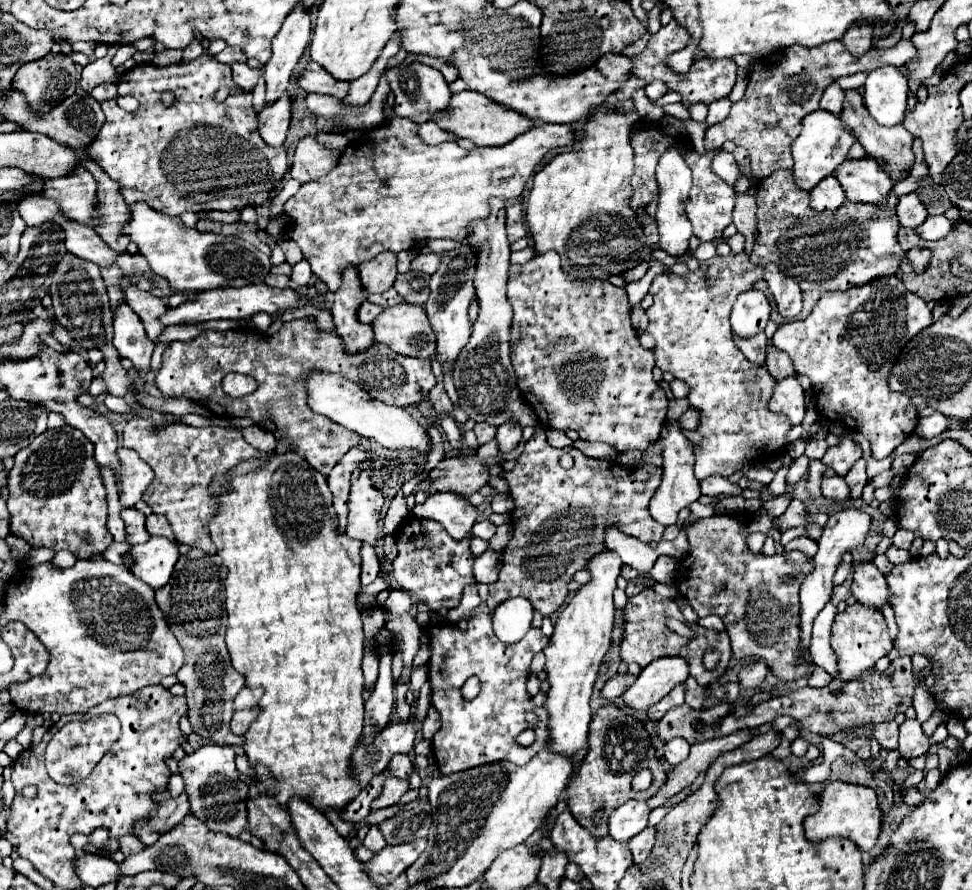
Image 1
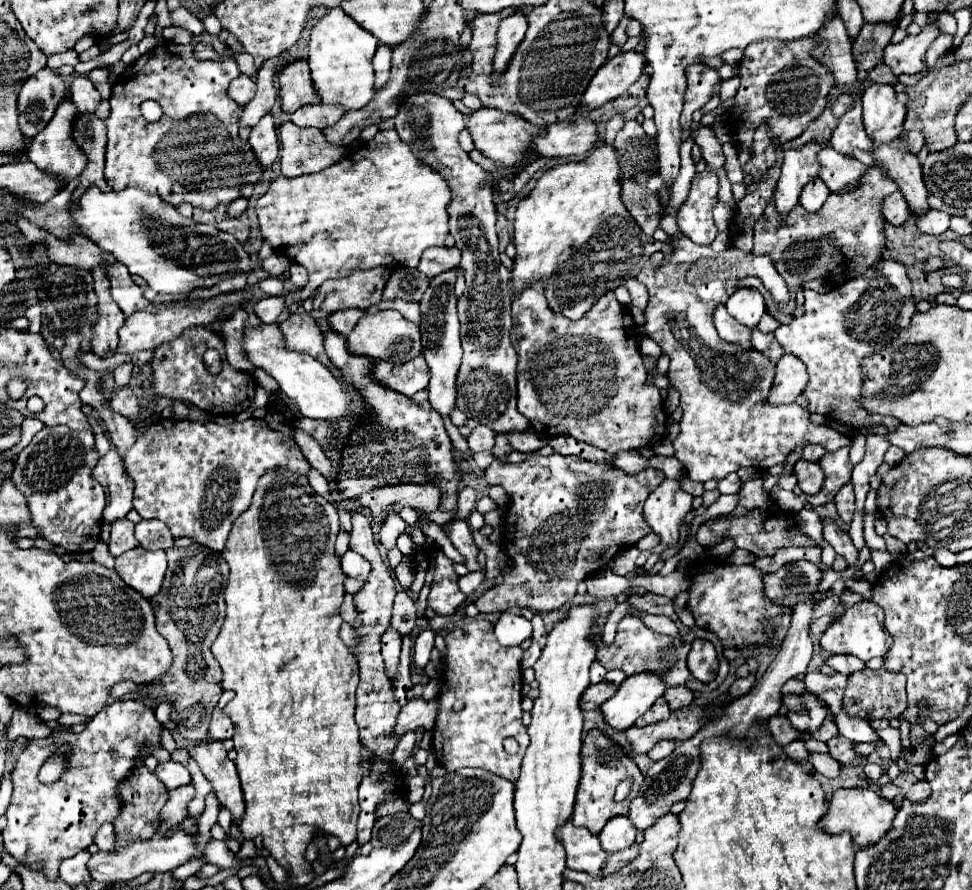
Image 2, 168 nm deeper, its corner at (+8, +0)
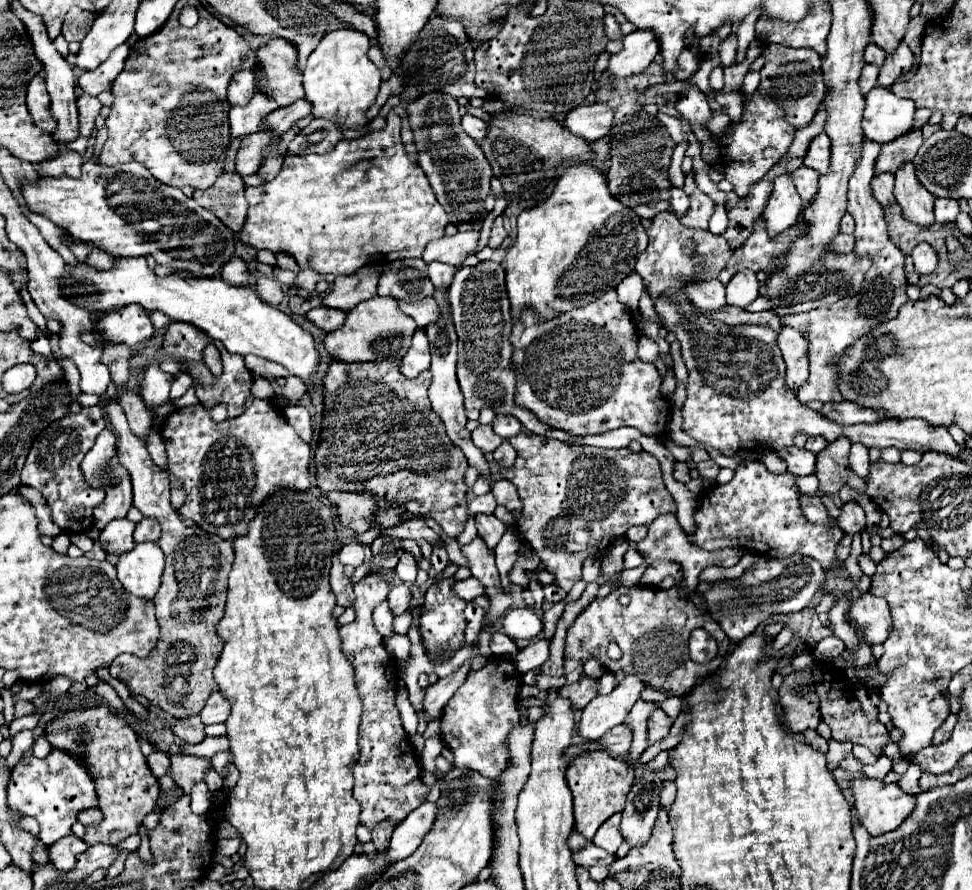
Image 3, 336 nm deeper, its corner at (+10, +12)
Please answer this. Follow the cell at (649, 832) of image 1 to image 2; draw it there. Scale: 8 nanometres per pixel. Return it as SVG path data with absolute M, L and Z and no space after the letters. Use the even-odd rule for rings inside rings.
M633 844L631 848L619 850L615 854L607 856L607 864L603 864L603 874L615 874L617 870L621 870L625 864L629 864L629 860L633 860L639 854L639 846Z

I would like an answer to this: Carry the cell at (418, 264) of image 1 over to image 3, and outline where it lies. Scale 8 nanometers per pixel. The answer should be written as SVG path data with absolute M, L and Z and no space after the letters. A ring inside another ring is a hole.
M457 232L453 236L443 236L427 244L423 252L425 262L445 262L453 266L461 266L463 260L477 250L477 232Z

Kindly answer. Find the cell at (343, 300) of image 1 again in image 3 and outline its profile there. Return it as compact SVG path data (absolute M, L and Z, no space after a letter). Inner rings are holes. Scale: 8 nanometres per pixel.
M333 360L331 362L331 366L329 366L329 372L327 372L327 376L323 378L323 384L325 384L325 412L323 412L323 428L321 428L321 438L319 438L319 444L317 444L317 450L315 450L315 466L317 466L317 486L323 490L323 492L331 492L331 490L347 490L347 492L373 492L377 498L381 498L381 504L383 504L383 498L385 498L385 508L381 508L381 516L377 516L377 520L373 522L373 524L377 524L377 526L381 526L381 528L389 528L389 526L395 526L395 524L399 524L401 522L401 516L399 514L403 514L403 512L411 512L411 514L429 514L433 520L437 520L437 524L443 528L443 532L449 536L449 538L457 538L461 532L463 532L463 526L465 526L465 520L467 520L467 502L465 502L465 496L467 496L467 486L465 486L465 482L463 482L463 478L465 478L465 470L467 470L467 460L465 460L465 456L463 456L463 452L455 446L455 444L451 444L451 440L449 440L449 436L447 436L447 432L445 432L445 426L443 426L443 420L439 420L439 416L433 412L433 408L431 408L431 404L429 404L429 398L427 398L427 388L429 388L429 384L431 384L431 372L429 370L425 370L425 372L421 372L421 376L417 376L415 380L409 380L409 378L405 378L405 376L401 376L401 372L399 372L399 368L397 368L397 360L393 362L389 362L389 360L381 360L381 362L341 362L341 360Z

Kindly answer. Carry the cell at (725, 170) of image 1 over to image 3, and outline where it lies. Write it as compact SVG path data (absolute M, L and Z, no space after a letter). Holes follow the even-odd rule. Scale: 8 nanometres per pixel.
M695 86L679 92L679 102L675 104L675 108L689 124L701 124L707 128L707 122L713 118L713 110L709 108L705 94Z

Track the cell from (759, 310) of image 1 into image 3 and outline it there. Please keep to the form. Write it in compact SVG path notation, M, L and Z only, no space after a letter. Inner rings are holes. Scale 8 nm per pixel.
M753 270L737 272L727 284L727 304L747 308L759 296L759 282Z

